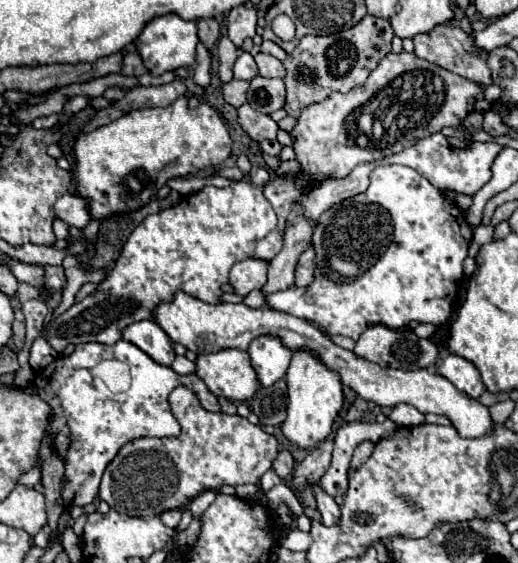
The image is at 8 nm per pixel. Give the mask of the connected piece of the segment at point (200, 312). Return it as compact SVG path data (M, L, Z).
M176 291L174 299L170 303L160 303L154 309L154 321L166 331L166 335L184 345L186 349L194 353L214 353L220 349L240 349L246 351L248 343L260 335L276 335L288 349L292 351L312 351L330 371L336 371L340 375L342 385L350 387L356 395L360 395L364 401L372 401L380 407L394 407L398 403L414 405L420 413L438 413L446 415L452 425L458 429L462 437L482 437L492 431L492 419L488 413L488 407L478 403L476 399L466 397L460 393L448 379L428 371L402 371L402 369L390 369L380 367L368 359L360 359L348 349L338 347L332 343L320 329L316 329L306 319L280 313L274 309L250 309L244 303L204 303L196 297L190 297L184 291Z

